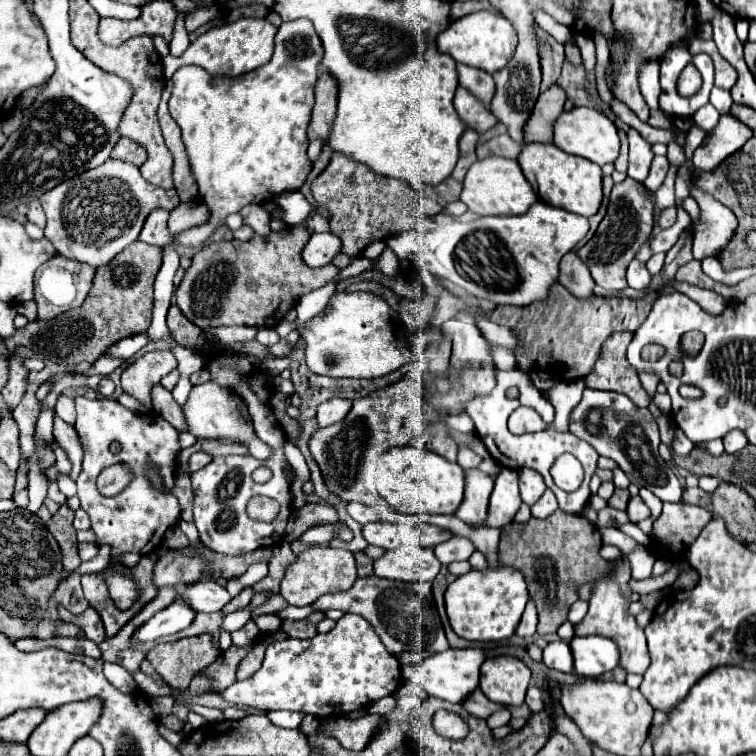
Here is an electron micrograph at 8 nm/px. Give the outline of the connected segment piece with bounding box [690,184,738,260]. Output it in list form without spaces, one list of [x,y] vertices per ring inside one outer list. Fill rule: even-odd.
[[[690,184],[690,196],[700,206],[700,218],[694,224],[694,246],[692,254],[696,260],[704,260],[708,256],[716,256],[726,242],[730,242],[730,236],[734,234],[738,220],[712,196],[698,190],[694,184]]]

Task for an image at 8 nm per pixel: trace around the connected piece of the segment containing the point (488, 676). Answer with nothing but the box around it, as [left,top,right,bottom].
[480,656,530,706]

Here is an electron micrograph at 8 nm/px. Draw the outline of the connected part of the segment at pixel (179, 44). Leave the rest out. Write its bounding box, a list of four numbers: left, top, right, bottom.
[170,12,190,56]

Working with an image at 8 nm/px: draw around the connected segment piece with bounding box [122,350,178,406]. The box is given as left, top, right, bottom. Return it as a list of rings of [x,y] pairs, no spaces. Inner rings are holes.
[[[156,350],[146,352],[138,360],[134,360],[130,366],[122,372],[122,390],[142,404],[150,406],[150,390],[154,384],[160,382],[162,376],[172,372],[178,366],[176,358],[170,350]]]

